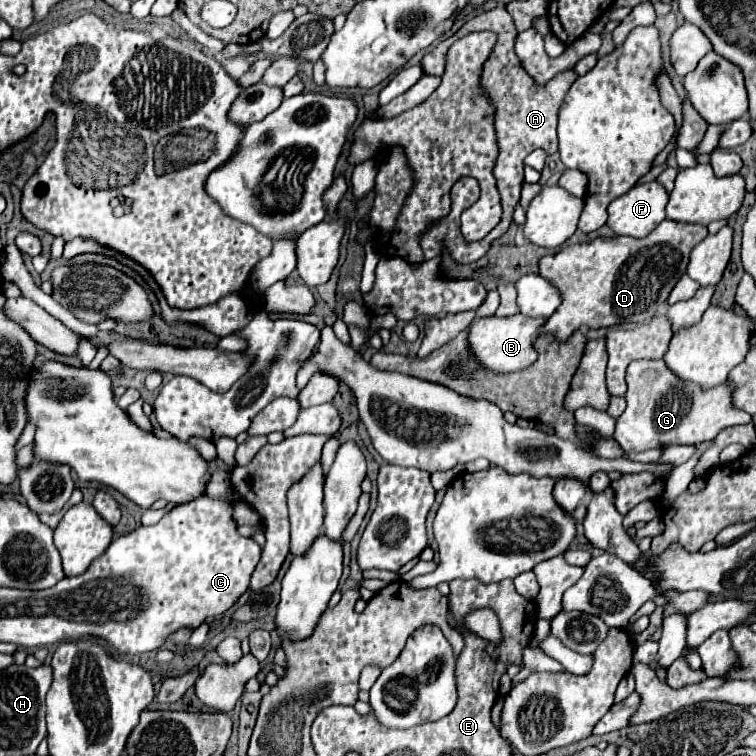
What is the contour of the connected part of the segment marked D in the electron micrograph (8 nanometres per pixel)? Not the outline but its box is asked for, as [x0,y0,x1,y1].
[540,219,708,341]

